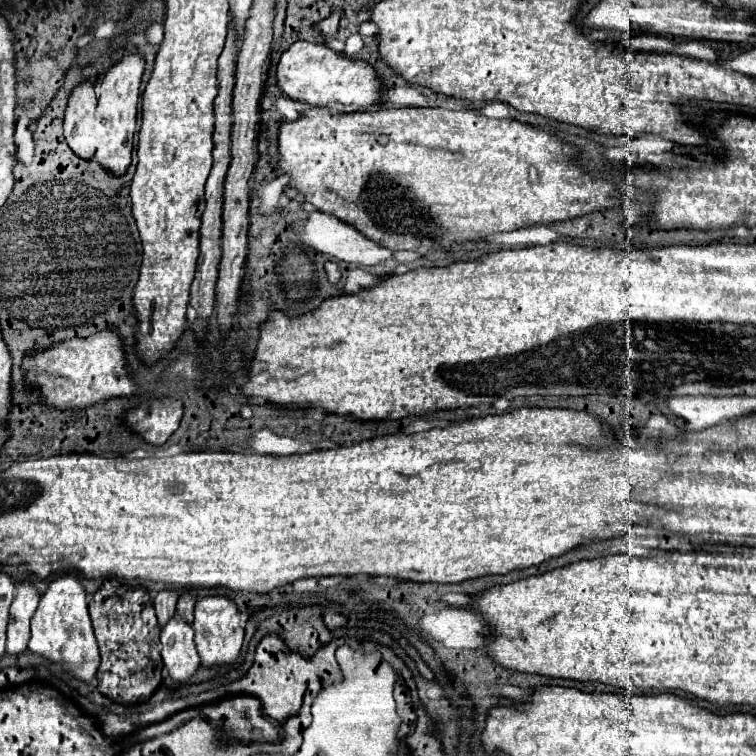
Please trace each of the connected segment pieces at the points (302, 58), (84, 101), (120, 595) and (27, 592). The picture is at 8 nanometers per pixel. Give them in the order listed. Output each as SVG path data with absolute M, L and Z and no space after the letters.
M308 41L292 43L278 61L278 87L292 99L312 107L326 107L340 113L358 109L370 109L378 103L378 91L382 91L374 69L366 61L352 61L340 53Z
M138 51L124 53L114 67L110 67L98 81L98 95L95 93L93 81L80 81L66 105L64 113L64 137L74 149L76 155L90 159L96 149L96 159L102 167L112 171L114 175L122 175L130 165L132 139L136 131L136 105L140 97L140 79L144 73L144 57Z
M106 581L90 601L88 609L90 609L92 627L102 657L98 669L98 691L104 697L112 699L114 703L122 703L122 705L142 703L148 697L152 697L152 693L162 685L162 659L160 659L160 645L158 645L160 627L156 623L156 615L148 591L142 587L124 587L120 581Z
M22 583L16 589L16 599L10 607L10 621L8 621L8 655L20 655L28 647L30 639L30 619L38 607L40 595L30 583Z

